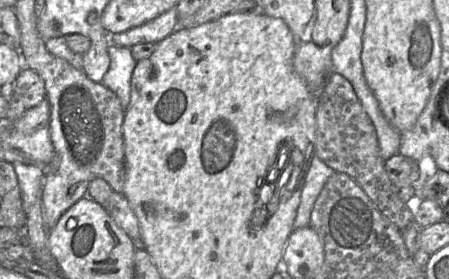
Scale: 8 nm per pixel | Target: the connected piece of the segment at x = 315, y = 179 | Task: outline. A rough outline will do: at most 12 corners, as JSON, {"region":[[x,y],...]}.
{"region":[[312,158],[294,229],[310,226],[314,204],[335,171]]}

